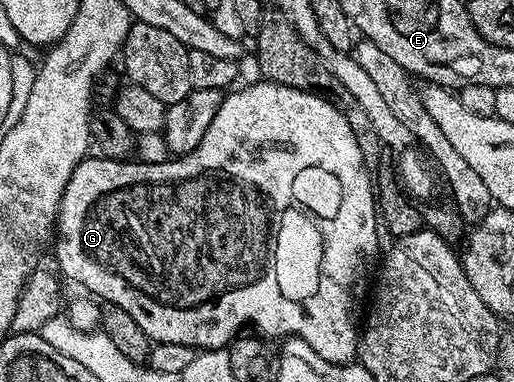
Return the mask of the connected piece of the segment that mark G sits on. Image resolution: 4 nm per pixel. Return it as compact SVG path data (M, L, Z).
M263 80L253 86L247 87L244 91L229 93L227 97L221 101L218 109L216 109L214 120L210 120L210 128L206 128L206 136L202 136L198 148L194 148L189 154L169 157L168 161L164 163L144 163L139 160L117 160L103 156L89 156L80 162L74 172L74 176L70 176L70 184L66 184L66 192L60 201L60 214L56 217L54 250L56 246L56 262L60 265L58 270L65 279L68 277L72 282L81 282L81 284L89 290L85 290L89 295L95 296L97 299L105 298L103 301L107 303L107 305L117 306L126 312L130 312L130 316L134 316L134 321L138 323L138 328L142 328L142 332L146 332L146 336L152 339L153 343L169 342L170 344L186 344L193 348L199 348L201 351L219 350L227 347L229 343L244 330L242 328L247 322L253 322L253 324L261 330L256 329L261 335L269 336L268 334L280 334L279 336L295 336L306 340L306 344L310 344L310 348L314 348L314 352L318 352L318 356L322 356L322 360L348 364L357 357L360 348L360 335L362 333L360 305L362 305L363 302L365 305L366 302L366 295L364 294L364 270L371 268L372 254L382 254L379 248L379 236L382 230L378 225L378 203L376 196L368 192L368 184L371 181L372 175L369 174L367 168L364 167L362 150L358 146L358 140L355 134L352 132L352 125L349 124L346 120L346 116L334 103L328 101L326 98L321 98L318 94L307 94L298 88L290 88L289 86L278 84L277 82Z

